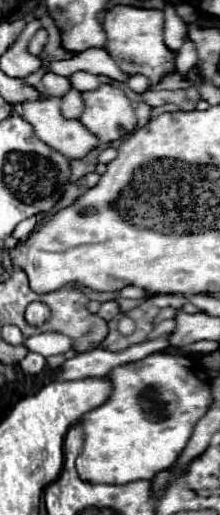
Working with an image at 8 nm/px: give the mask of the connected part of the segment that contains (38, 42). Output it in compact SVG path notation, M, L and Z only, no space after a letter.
M38 29L36 35L34 35L34 37L30 39L30 43L28 43L28 53L32 53L32 55L40 55L40 53L44 51L46 41L48 41L48 33L46 33L46 29Z

